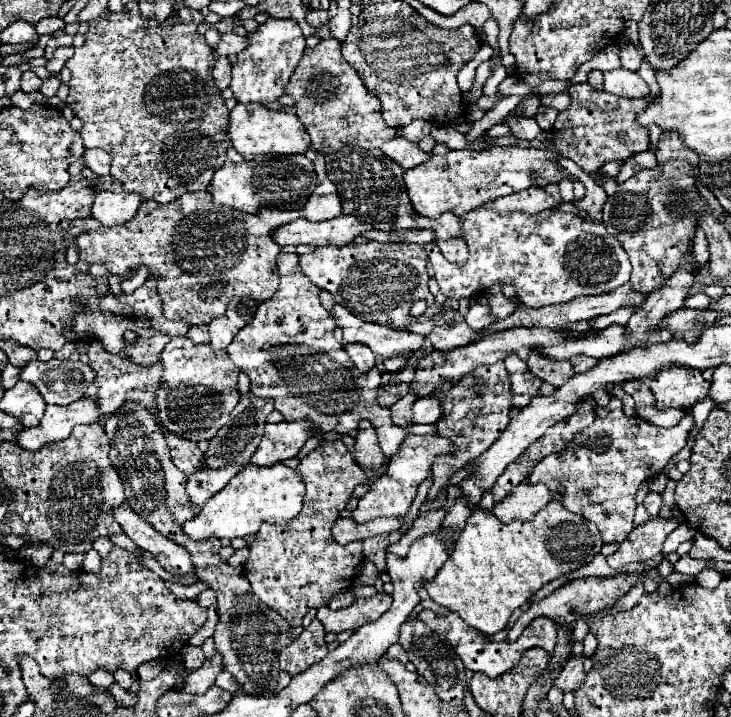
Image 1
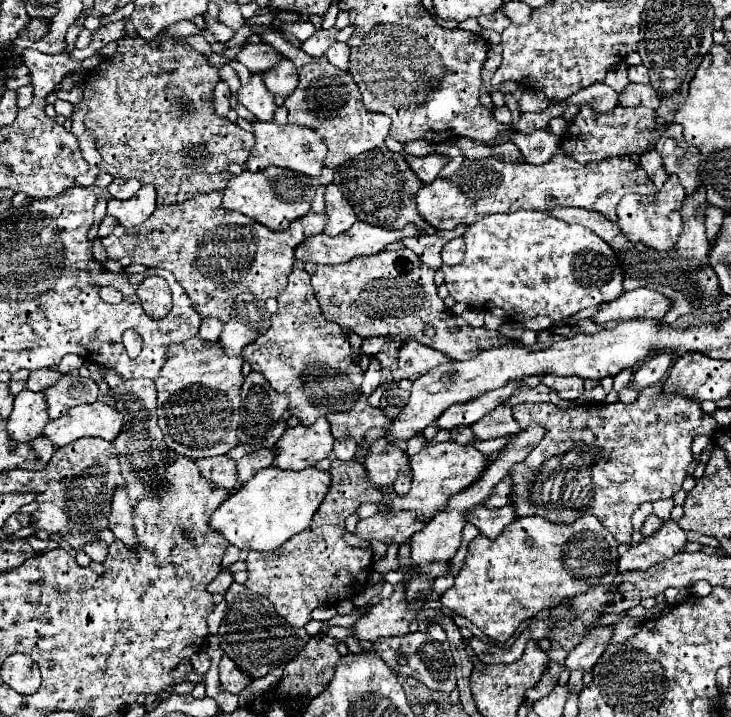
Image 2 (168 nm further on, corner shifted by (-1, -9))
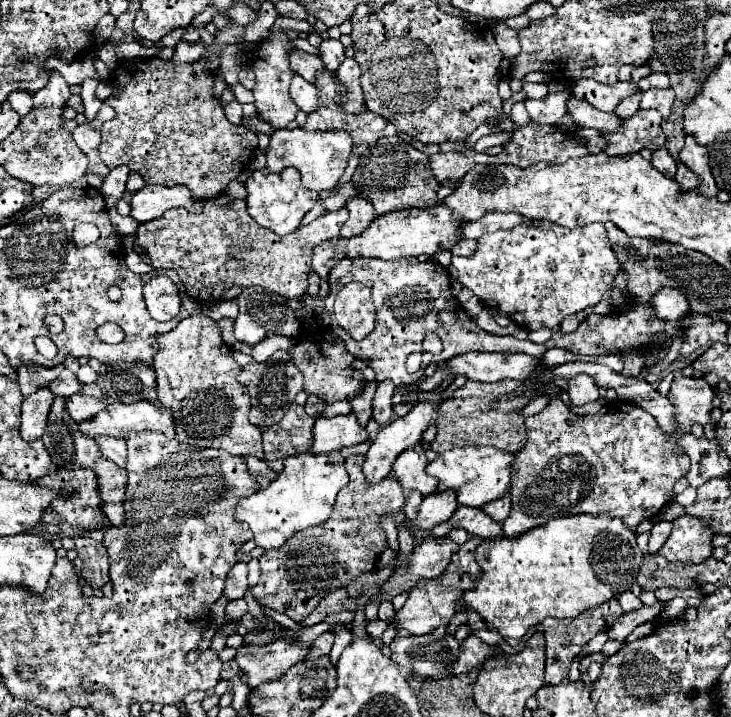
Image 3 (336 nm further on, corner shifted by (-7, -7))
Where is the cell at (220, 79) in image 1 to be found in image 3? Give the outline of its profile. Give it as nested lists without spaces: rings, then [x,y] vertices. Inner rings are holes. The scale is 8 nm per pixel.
[[[231,101],[231,103],[225,103],[225,105],[223,105],[223,109],[225,109],[225,115],[227,115],[227,119],[229,119],[233,125],[241,125],[241,121],[243,121],[241,103],[237,103],[237,101]]]

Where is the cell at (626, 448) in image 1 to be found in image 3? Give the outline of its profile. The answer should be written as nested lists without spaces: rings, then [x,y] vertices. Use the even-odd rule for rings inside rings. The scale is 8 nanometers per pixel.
[[[675,373],[671,391],[669,391],[669,401],[677,409],[677,423],[679,423],[679,433],[675,437],[665,437],[661,433],[661,427],[657,421],[643,411],[641,407],[627,403],[627,401],[613,401],[601,407],[599,413],[595,415],[573,415],[569,407],[557,399],[549,401],[549,405],[537,413],[527,417],[527,435],[529,441],[523,451],[517,453],[515,457],[515,471],[513,471],[513,487],[511,487],[511,515],[503,523],[503,535],[505,537],[519,537],[535,527],[545,525],[551,519],[557,517],[573,517],[573,515],[617,515],[621,517],[629,529],[637,529],[637,525],[643,519],[651,519],[659,513],[663,505],[667,505],[673,499],[673,485],[679,481],[683,475],[689,471],[689,459],[685,455],[677,455],[673,451],[673,445],[681,433],[687,433],[695,423],[707,425],[711,423],[711,409],[713,409],[713,397],[715,391],[707,381],[685,377],[683,373]]]

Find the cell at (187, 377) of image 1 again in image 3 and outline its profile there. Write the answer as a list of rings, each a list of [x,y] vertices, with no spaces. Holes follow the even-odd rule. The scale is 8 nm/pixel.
[[[203,313],[189,315],[179,321],[173,331],[157,335],[157,347],[159,349],[153,355],[157,395],[161,405],[173,409],[177,439],[195,447],[215,447],[233,455],[253,455],[263,459],[261,431],[247,419],[249,393],[237,381],[241,367],[221,339],[217,323]]]

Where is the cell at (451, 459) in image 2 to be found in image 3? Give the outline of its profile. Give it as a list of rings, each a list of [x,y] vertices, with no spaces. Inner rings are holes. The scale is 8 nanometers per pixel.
[[[461,447],[449,453],[441,453],[431,465],[427,473],[439,479],[437,489],[455,489],[457,503],[467,507],[483,507],[489,501],[495,501],[509,493],[511,489],[511,473],[513,473],[513,457],[515,453],[493,449],[493,447]]]

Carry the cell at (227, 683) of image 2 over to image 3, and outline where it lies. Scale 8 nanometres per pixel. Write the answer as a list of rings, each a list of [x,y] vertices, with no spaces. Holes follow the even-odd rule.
[[[273,641],[267,645],[243,645],[237,649],[235,661],[247,675],[249,687],[257,687],[265,681],[281,679],[289,667],[303,661],[309,653],[311,643],[293,645],[287,641]]]

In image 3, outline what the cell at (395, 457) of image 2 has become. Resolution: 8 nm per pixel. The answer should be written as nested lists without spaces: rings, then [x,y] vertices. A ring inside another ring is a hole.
[[[419,443],[409,447],[405,453],[401,453],[401,457],[397,457],[393,465],[393,475],[405,489],[415,489],[425,497],[425,495],[431,495],[439,483],[437,477],[427,475],[425,471],[427,465],[429,465],[429,459],[425,457],[425,449]]]

